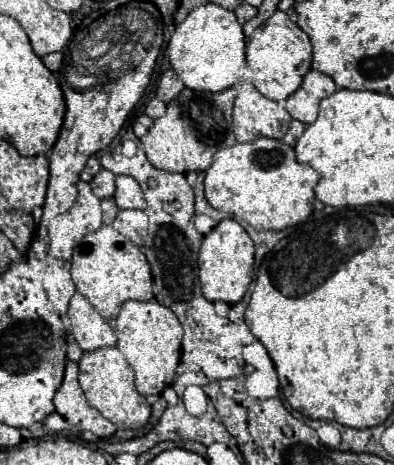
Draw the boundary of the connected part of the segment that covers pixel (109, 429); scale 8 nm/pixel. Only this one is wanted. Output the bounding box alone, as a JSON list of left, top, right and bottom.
[54,360,118,438]

